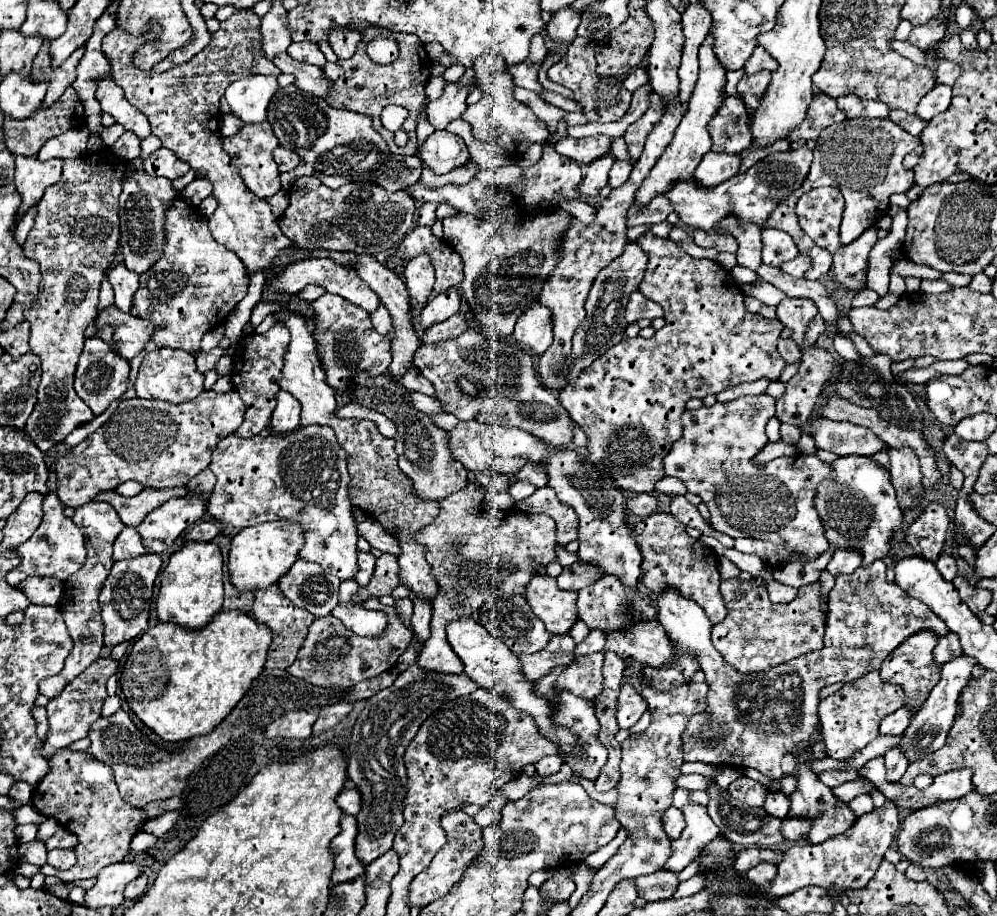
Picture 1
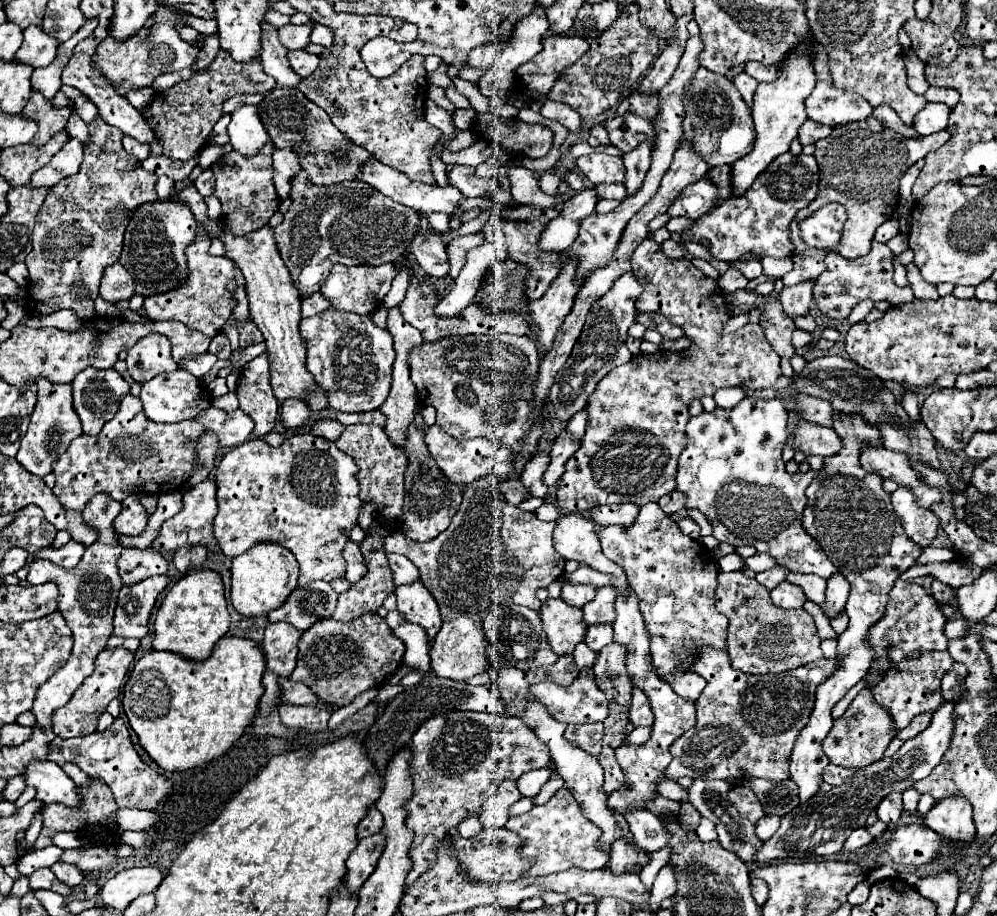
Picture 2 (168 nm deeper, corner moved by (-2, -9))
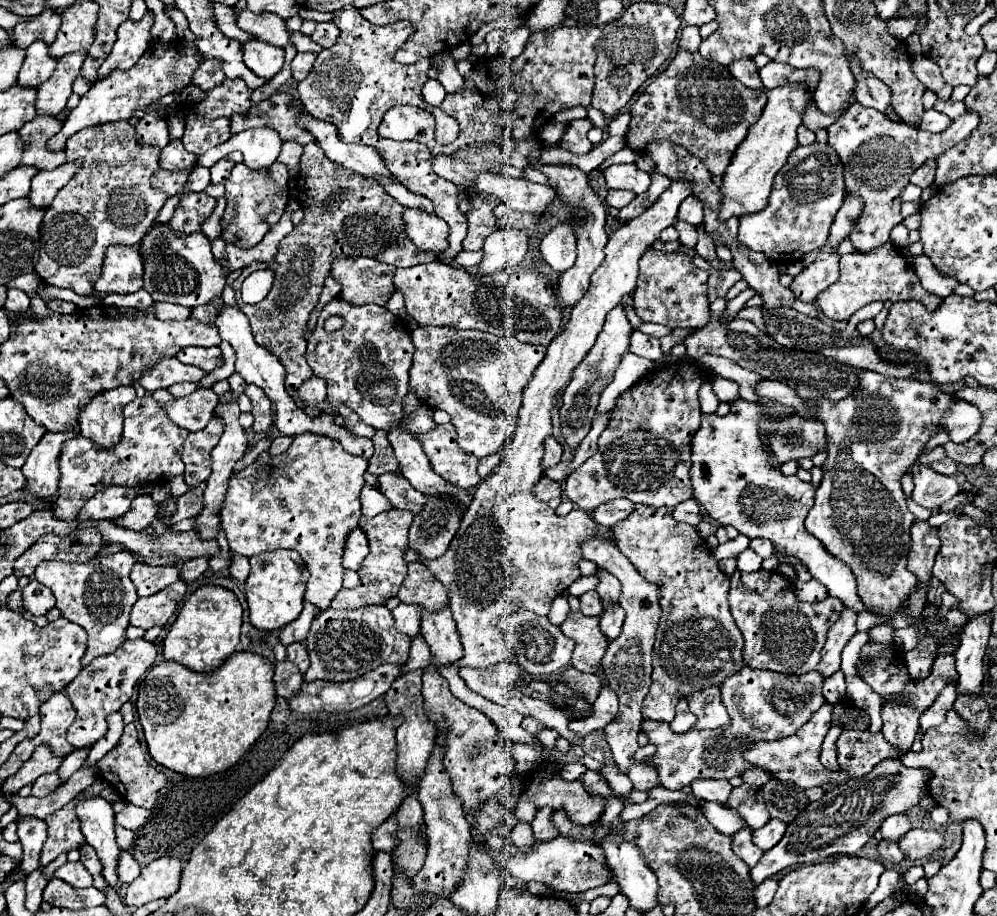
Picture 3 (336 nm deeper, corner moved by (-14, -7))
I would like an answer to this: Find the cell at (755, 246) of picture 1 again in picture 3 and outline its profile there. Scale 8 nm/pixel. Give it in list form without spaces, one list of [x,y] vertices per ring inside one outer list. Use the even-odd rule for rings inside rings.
[[[854,102],[844,116],[828,128],[828,144],[838,152],[844,164],[846,192],[850,196],[860,196],[866,202],[862,216],[856,220],[856,228],[848,236],[858,252],[870,252],[886,244],[890,230],[902,222],[900,190],[908,184],[910,174],[928,158],[938,158],[942,152],[964,140],[978,124],[980,116],[972,110],[966,110],[962,116],[952,120],[944,132],[930,134],[904,122],[890,122],[882,112]]]

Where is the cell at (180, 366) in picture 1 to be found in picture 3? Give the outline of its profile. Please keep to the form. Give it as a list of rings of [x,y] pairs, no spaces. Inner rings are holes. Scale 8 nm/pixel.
[[[198,388],[184,398],[174,398],[168,390],[156,390],[152,396],[166,408],[170,420],[188,432],[202,430],[212,420],[218,404],[218,396],[206,388]]]

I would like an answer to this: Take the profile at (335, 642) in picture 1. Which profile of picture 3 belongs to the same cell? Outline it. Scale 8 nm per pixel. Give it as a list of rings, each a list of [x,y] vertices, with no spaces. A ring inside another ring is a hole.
[[[364,606],[356,610],[320,610],[312,622],[306,638],[310,668],[304,680],[330,680],[346,682],[354,680],[380,664],[404,664],[408,662],[410,638],[396,632],[392,612],[386,606]]]

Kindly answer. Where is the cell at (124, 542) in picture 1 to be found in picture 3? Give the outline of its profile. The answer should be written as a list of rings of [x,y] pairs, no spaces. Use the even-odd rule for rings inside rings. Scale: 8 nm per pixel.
[[[134,564],[130,580],[136,586],[138,596],[154,596],[168,584],[178,580],[178,568],[176,566],[146,566],[146,564]]]

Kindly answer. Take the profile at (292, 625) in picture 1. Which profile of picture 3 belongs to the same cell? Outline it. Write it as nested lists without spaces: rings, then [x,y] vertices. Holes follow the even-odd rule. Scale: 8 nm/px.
[[[304,642],[290,644],[290,646],[286,648],[286,652],[288,652],[288,660],[290,660],[290,662],[294,662],[294,664],[298,666],[300,674],[304,674],[304,672],[308,670],[308,666],[310,666],[308,652],[306,652],[306,644],[304,644]]]

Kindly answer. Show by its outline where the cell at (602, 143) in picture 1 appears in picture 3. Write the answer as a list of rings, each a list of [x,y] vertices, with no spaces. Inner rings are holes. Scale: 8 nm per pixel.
[[[612,164],[604,172],[608,188],[630,190],[634,194],[644,194],[650,188],[650,174],[636,168],[636,164]]]

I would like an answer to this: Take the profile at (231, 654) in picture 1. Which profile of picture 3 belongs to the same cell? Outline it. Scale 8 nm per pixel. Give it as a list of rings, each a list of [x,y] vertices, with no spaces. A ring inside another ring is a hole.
[[[252,652],[232,654],[214,674],[200,674],[188,668],[180,668],[176,662],[160,662],[154,666],[138,690],[138,716],[144,728],[144,738],[150,756],[164,768],[180,772],[190,778],[206,778],[232,768],[246,750],[266,730],[270,712],[276,702],[274,690],[274,666]]]

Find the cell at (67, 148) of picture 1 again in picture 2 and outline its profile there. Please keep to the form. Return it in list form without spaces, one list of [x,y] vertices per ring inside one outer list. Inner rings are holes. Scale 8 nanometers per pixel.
[[[72,138],[68,144],[64,144],[64,148],[60,148],[60,152],[56,156],[52,156],[52,160],[46,166],[42,166],[40,170],[36,170],[32,174],[30,186],[52,188],[62,178],[76,174],[82,164],[82,152],[84,152],[84,144],[76,138]]]

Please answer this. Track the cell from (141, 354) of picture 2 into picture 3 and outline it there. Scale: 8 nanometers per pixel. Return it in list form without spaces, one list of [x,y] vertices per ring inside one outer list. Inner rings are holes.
[[[170,356],[170,358],[162,358],[160,364],[150,368],[148,372],[144,372],[140,384],[144,390],[154,392],[158,388],[168,388],[176,382],[200,382],[204,376],[206,376],[206,372],[202,368],[184,366],[174,356]]]

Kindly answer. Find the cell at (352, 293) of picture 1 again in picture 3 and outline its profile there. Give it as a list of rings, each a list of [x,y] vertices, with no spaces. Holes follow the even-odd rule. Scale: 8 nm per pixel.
[[[352,256],[352,258],[336,258],[332,264],[332,274],[334,278],[342,284],[340,296],[346,298],[352,304],[378,304],[386,306],[386,302],[394,294],[394,278],[396,268],[392,264],[382,264],[376,258],[366,258],[366,256]]]

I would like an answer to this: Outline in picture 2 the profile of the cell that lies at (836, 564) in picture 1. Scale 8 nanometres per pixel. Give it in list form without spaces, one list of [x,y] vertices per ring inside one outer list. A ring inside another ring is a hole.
[[[840,572],[832,574],[832,578],[828,578],[826,582],[828,582],[828,590],[826,590],[826,602],[822,604],[822,610],[826,612],[828,618],[832,618],[844,610],[844,604],[850,594],[850,586]]]

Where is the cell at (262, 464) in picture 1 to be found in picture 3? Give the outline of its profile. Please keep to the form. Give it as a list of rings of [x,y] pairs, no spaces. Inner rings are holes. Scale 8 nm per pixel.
[[[312,432],[294,436],[292,446],[280,456],[270,456],[268,452],[262,452],[254,464],[250,464],[246,470],[230,478],[226,490],[220,524],[230,542],[230,550],[246,558],[278,548],[296,550],[298,554],[302,554],[302,560],[310,572],[306,586],[306,600],[326,610],[332,598],[342,588],[342,572],[344,572],[342,552],[350,530],[354,530],[360,520],[360,490],[364,486],[362,476],[366,468],[368,468],[366,458],[348,454],[338,440],[332,440],[328,436],[316,436]]]

